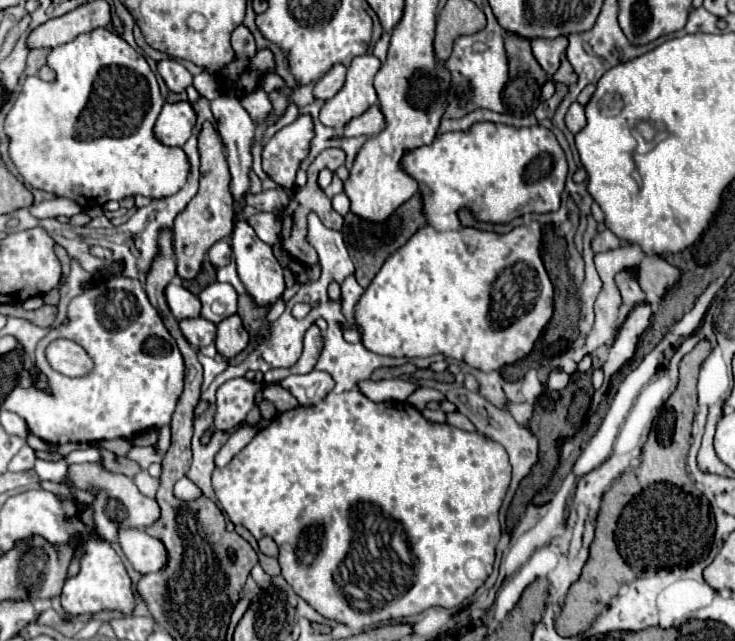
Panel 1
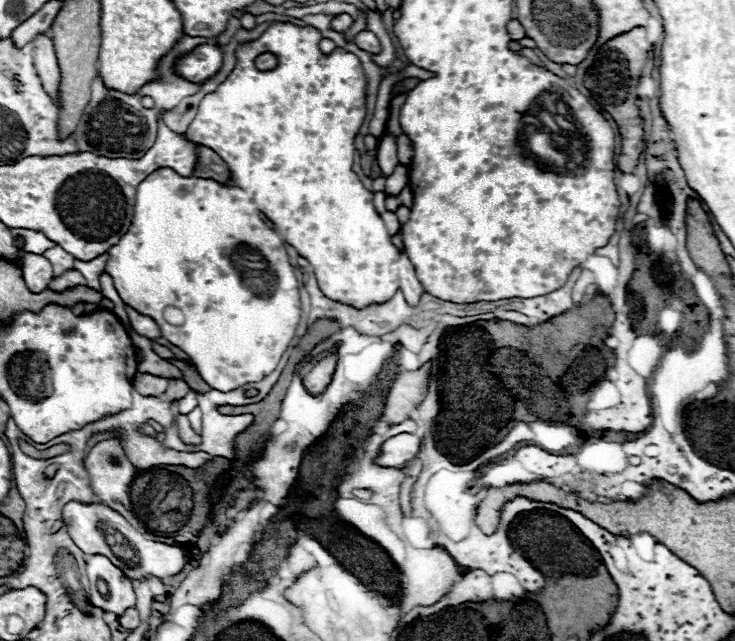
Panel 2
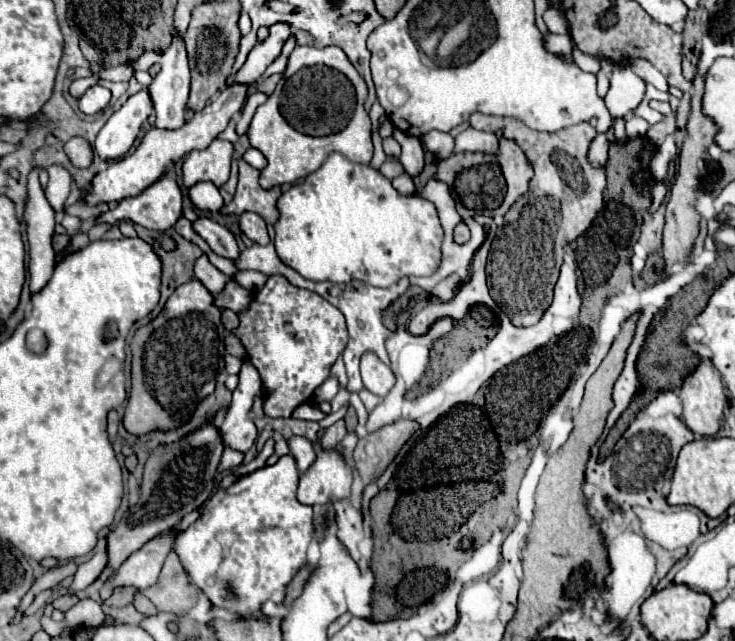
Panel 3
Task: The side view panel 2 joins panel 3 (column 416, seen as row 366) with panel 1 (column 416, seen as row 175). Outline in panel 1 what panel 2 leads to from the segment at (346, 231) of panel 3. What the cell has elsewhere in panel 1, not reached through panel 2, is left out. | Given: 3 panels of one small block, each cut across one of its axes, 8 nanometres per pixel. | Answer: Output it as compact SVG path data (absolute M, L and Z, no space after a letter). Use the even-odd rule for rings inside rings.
M490 122L474 124L468 132L442 134L430 146L408 152L402 164L404 170L418 180L424 196L424 214L428 216L428 224L432 224L436 230L456 230L460 226L456 212L462 206L470 206L474 214L486 222L510 222L524 212L554 212L560 206L568 174L564 150L548 128L512 128Z

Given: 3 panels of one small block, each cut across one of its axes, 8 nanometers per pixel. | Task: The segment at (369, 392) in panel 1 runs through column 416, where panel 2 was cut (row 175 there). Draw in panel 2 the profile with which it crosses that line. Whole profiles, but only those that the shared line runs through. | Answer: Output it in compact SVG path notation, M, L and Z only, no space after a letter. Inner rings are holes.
M384 134L378 142L378 150L376 150L376 160L378 160L378 166L382 170L384 176L392 174L394 168L398 166L398 144L396 144L396 136L392 134Z

